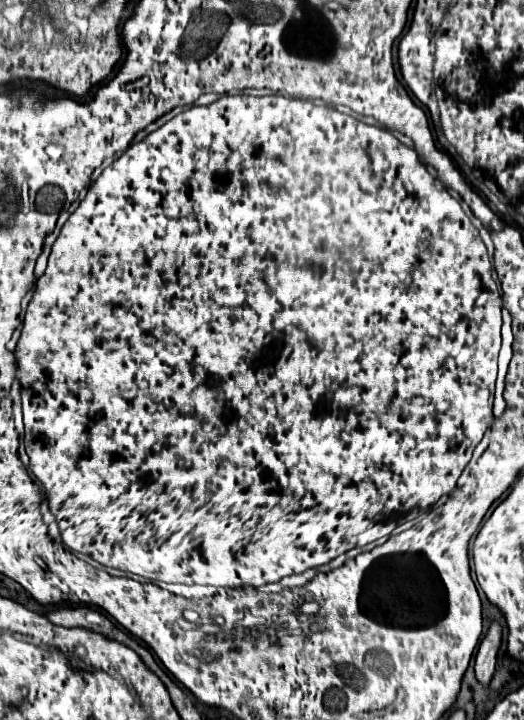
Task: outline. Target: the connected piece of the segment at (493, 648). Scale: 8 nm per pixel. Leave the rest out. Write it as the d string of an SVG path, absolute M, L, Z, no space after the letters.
M492 622L486 638L482 640L480 648L478 648L478 654L476 654L476 680L482 684L482 686L488 686L490 680L492 680L492 674L494 674L494 664L496 664L496 652L500 648L500 624Z

